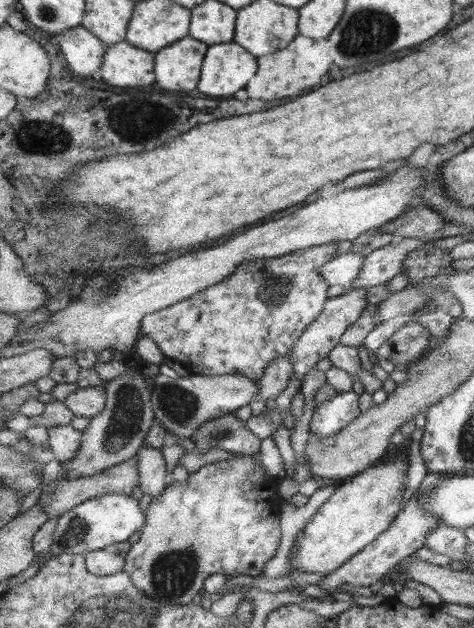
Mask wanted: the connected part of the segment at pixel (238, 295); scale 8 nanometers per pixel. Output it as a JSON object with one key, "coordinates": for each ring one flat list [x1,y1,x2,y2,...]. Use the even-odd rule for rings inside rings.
{"coordinates":[[335,241,321,245,320,247,311,247,303,251,297,251,292,255,279,256,278,258,261,258,243,263,233,275,225,279,225,282,213,285,207,288,207,290,201,291,197,295,193,295,172,307,165,308,163,311,153,312,153,314,147,315,147,317,144,318,143,335,153,337,169,358,183,363,187,366,187,371,192,374,209,376,241,374,249,375,249,377,253,379,261,379,263,376,266,376,269,366,272,366,275,359,281,358,281,355,288,355,293,352,293,348,297,346,297,342,299,342,301,336,307,332,307,328,309,328,313,322,317,322,317,318,325,312,327,302,329,302,331,298,331,283,327,281,327,277,323,276,320,268,338,258,339,248,341,248,341,242]]}

